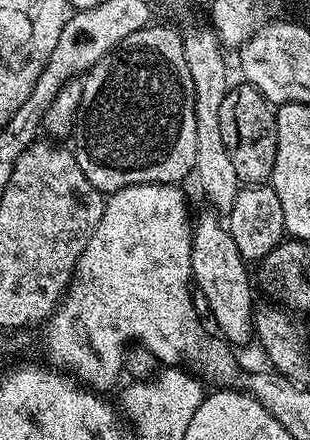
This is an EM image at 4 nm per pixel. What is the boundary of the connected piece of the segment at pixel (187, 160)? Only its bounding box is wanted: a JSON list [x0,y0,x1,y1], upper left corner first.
[72,23,196,195]

